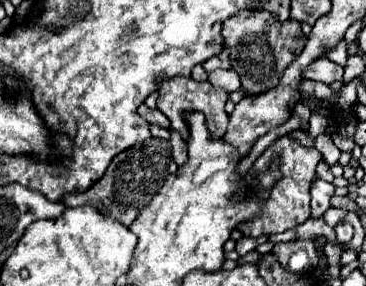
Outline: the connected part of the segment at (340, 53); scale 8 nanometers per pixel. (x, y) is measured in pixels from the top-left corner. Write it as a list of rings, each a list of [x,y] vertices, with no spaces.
[[[340,41],[326,57],[330,59],[330,61],[334,61],[334,63],[338,63],[338,65],[342,65],[344,67],[344,63],[346,63],[346,57],[348,57],[348,53],[346,53],[346,49],[348,49],[348,43],[346,41]]]

